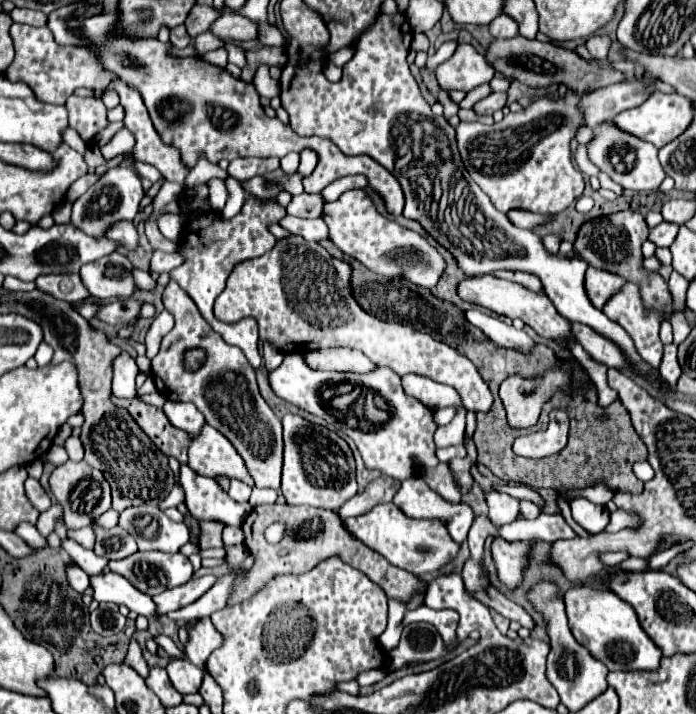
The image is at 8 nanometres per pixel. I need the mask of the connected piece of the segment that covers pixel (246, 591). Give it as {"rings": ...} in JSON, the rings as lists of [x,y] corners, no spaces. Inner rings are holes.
{"rings":[[[290,504],[256,506],[256,508],[248,514],[248,518],[244,520],[244,526],[242,526],[242,528],[244,528],[244,534],[246,534],[244,544],[246,544],[248,552],[254,556],[254,566],[234,582],[234,586],[232,586],[232,596],[230,596],[230,600],[228,600],[226,606],[234,606],[234,604],[238,604],[238,602],[242,602],[242,600],[246,600],[246,598],[250,598],[250,596],[254,596],[254,594],[256,594],[268,580],[272,580],[274,576],[310,572],[316,564],[320,564],[320,556],[334,556],[334,554],[338,554],[338,558],[340,558],[342,562],[350,564],[350,566],[356,568],[356,570],[362,570],[370,580],[374,580],[378,586],[382,586],[382,590],[386,592],[388,598],[398,598],[398,600],[402,600],[402,602],[408,602],[410,596],[412,596],[416,590],[422,590],[422,588],[426,586],[426,584],[424,584],[422,580],[418,580],[414,574],[390,566],[390,562],[388,562],[384,556],[378,556],[376,552],[372,552],[370,548],[366,548],[360,540],[352,538],[352,536],[342,528],[342,522],[340,522],[340,518],[338,518],[336,512],[326,512],[326,510],[322,510],[322,508],[290,506]],[[274,520],[284,520],[284,524],[286,524],[284,538],[282,538],[278,544],[268,544],[268,540],[264,538],[264,530],[266,530]]]}

